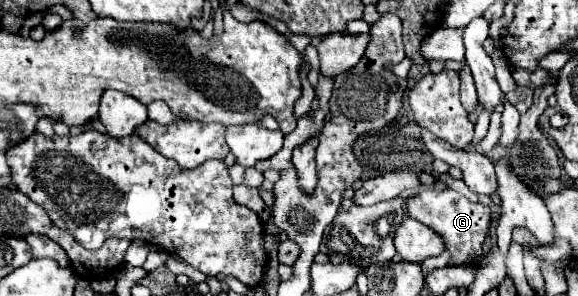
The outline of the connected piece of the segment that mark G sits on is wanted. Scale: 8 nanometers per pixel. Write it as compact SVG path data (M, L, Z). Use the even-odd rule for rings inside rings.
M421 189L417 195L407 199L405 207L409 217L425 223L427 227L437 231L445 239L445 245L451 253L449 265L479 265L481 263L481 257L483 257L481 243L485 241L489 219L491 219L489 207L481 203L473 203L453 189Z

